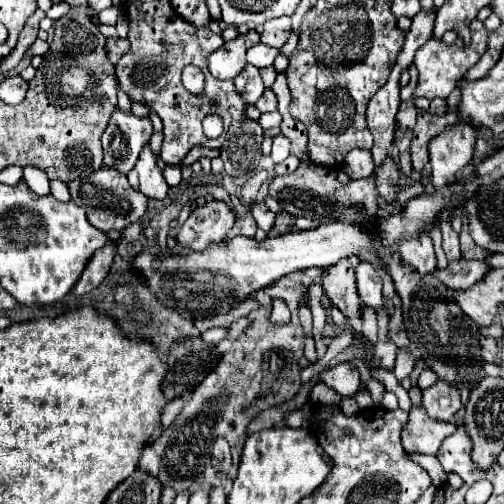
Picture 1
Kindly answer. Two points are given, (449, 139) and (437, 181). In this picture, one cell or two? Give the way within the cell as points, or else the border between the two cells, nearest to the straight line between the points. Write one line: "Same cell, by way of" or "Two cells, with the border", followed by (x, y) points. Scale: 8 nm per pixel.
Same cell, by way of (436, 152), (438, 165)

